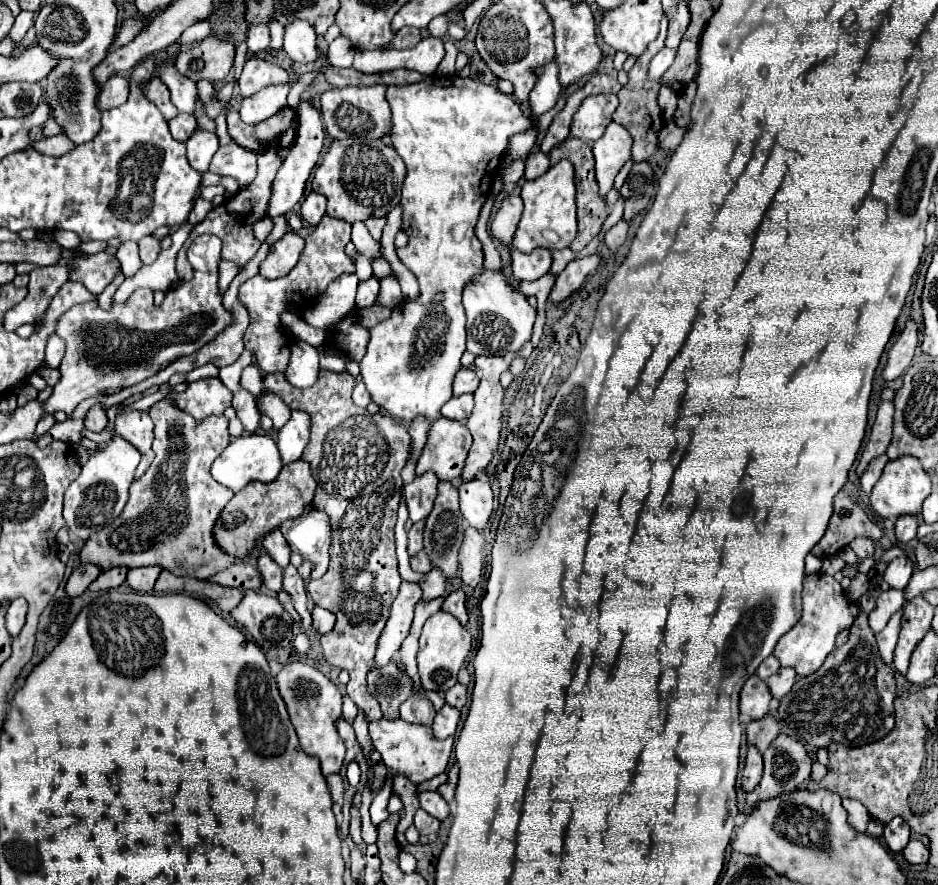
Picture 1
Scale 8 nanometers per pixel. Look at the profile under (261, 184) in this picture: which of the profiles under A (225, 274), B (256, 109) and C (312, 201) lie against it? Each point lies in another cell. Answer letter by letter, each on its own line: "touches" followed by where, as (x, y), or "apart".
A: touches (232, 261)
B: apart
C: apart

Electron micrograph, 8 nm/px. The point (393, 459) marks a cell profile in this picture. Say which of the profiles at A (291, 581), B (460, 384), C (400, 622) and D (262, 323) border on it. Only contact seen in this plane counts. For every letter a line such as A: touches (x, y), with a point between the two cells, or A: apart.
A: touches (306, 590)
B: apart
C: touches (385, 624)
D: touches (275, 372)

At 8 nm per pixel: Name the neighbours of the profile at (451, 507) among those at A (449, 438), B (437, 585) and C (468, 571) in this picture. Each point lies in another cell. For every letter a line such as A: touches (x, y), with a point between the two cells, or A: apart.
A: touches (448, 480)
B: touches (441, 573)
C: touches (458, 551)

